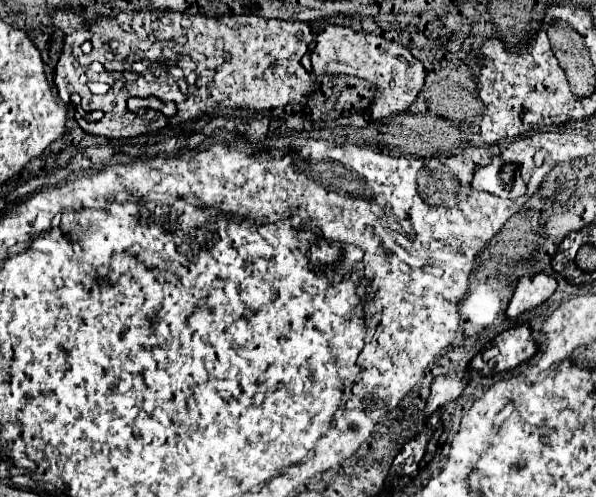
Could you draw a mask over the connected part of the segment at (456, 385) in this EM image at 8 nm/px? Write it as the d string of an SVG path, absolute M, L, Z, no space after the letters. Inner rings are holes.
M437 377L431 385L431 395L427 399L425 405L425 417L431 417L433 413L437 413L441 407L445 407L447 403L455 401L463 389L467 385L467 379L459 379L459 377Z

